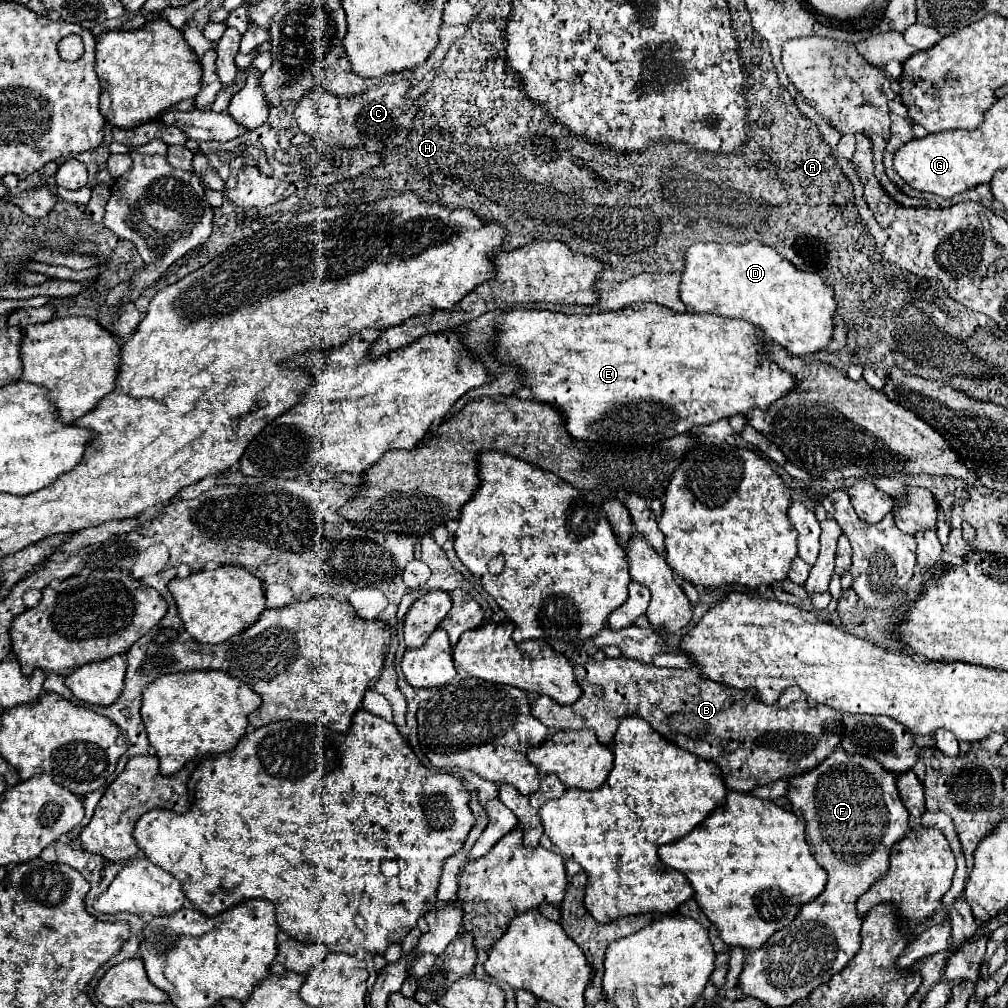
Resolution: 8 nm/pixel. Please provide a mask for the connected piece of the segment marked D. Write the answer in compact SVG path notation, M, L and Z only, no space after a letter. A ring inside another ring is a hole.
M749 241L743 245L733 243L693 243L685 253L685 271L681 273L679 297L687 309L695 313L715 313L723 317L743 319L759 327L767 339L785 347L791 355L805 357L819 349L829 347L835 299L833 289L821 283L815 273L803 273L795 269L787 259L783 259L775 249L761 245L759 241Z

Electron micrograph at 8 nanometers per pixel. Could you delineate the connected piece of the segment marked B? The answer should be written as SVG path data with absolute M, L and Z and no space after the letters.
M623 657L575 666L574 675L583 689L581 699L565 707L541 695L531 705L533 717L537 717L549 729L563 729L563 731L593 729L597 733L599 743L609 745L623 717L641 715L651 723L651 727L657 733L661 733L671 743L679 745L681 749L701 759L715 761L723 769L725 785L739 787L731 791L749 793L755 787L763 787L773 781L789 779L805 771L811 771L813 767L821 765L823 759L829 757L845 737L843 715L839 711L833 711L831 707L811 707L807 701L807 694L797 686L785 689L776 705L765 705L759 699L753 699L749 691L737 691L737 689L725 687L691 669L661 669L655 665L647 665L647 663L631 661Z

